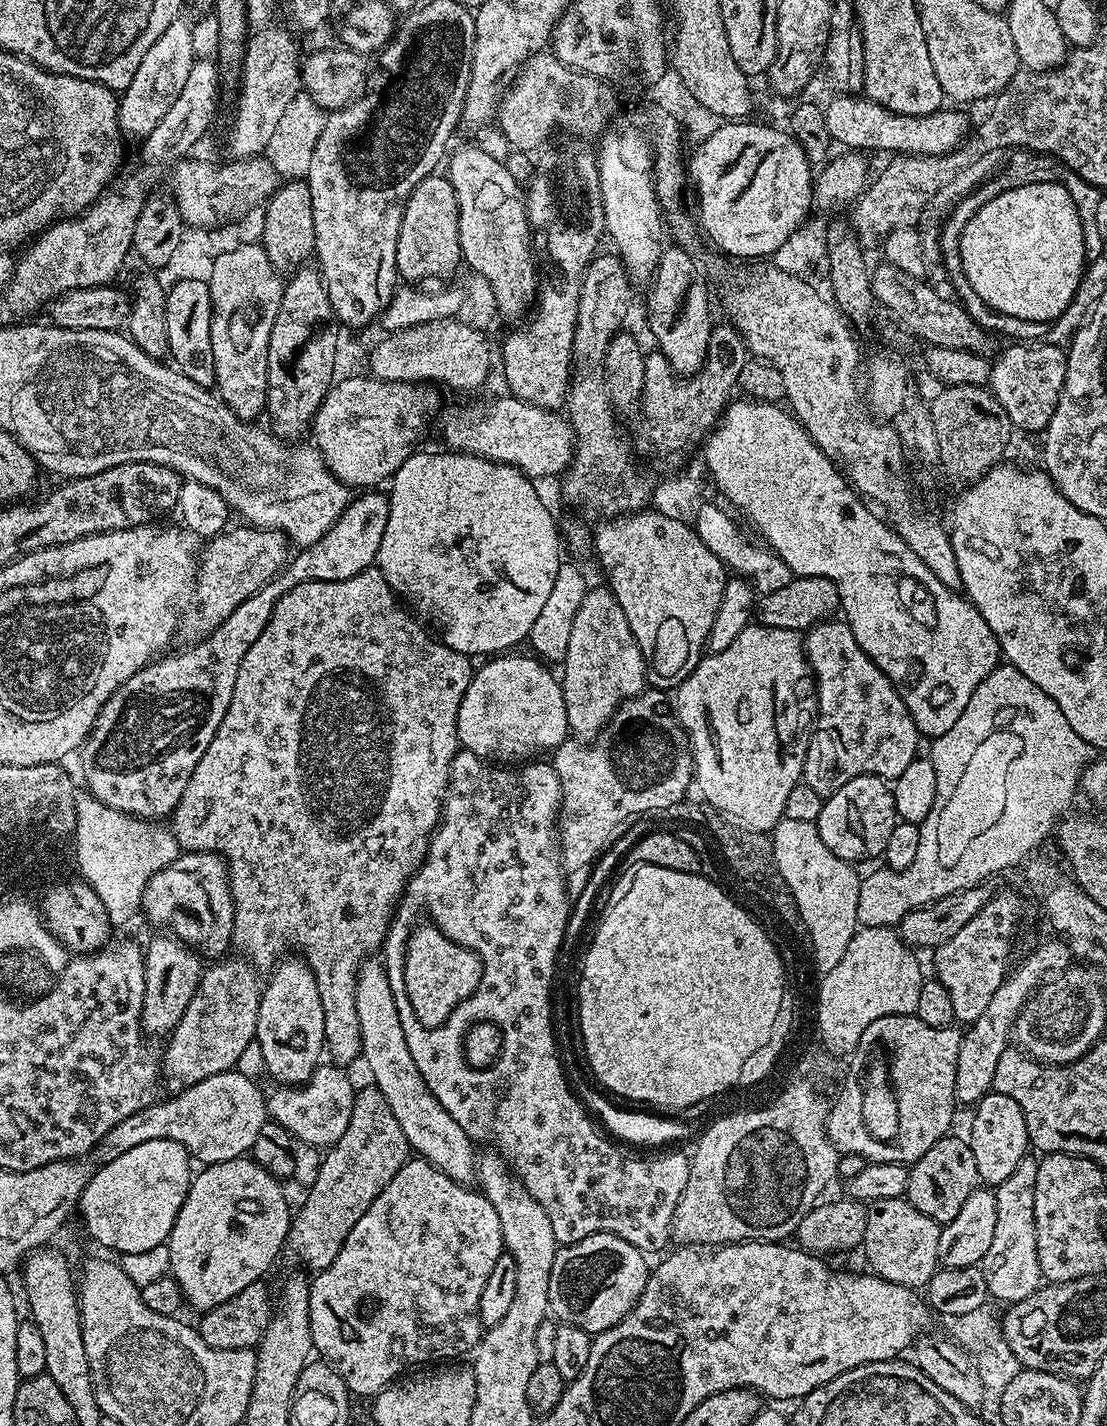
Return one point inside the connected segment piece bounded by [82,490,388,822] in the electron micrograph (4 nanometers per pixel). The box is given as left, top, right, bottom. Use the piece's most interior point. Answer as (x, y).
(148, 737)

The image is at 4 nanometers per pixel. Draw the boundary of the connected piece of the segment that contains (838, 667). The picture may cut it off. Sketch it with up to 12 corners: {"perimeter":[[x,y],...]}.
{"perimeter":[[843,619],[807,629],[803,783],[897,780],[922,737]]}

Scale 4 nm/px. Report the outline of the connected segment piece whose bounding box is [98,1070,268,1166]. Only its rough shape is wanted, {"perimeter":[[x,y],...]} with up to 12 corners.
{"perimeter":[[240,1070],[211,1075],[123,1119],[108,1163],[178,1142],[204,1166],[251,1151],[268,1100]]}

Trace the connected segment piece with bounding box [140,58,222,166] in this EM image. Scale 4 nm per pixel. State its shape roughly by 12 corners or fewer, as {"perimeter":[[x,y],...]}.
{"perimeter":[[196,59],[174,106],[143,137],[146,163],[175,165],[207,134],[217,65]]}

